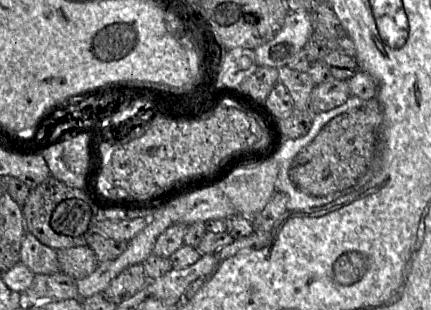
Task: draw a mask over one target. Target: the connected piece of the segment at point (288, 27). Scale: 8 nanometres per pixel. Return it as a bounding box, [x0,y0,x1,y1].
[254,12,312,66]

